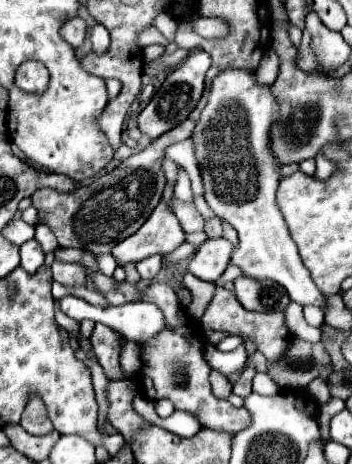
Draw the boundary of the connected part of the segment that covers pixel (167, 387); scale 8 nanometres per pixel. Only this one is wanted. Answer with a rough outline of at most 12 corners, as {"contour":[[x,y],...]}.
{"contour":[[167,283],[139,301],[165,327],[141,345],[139,389],[203,427],[249,427],[245,407],[213,397],[201,329]]}

